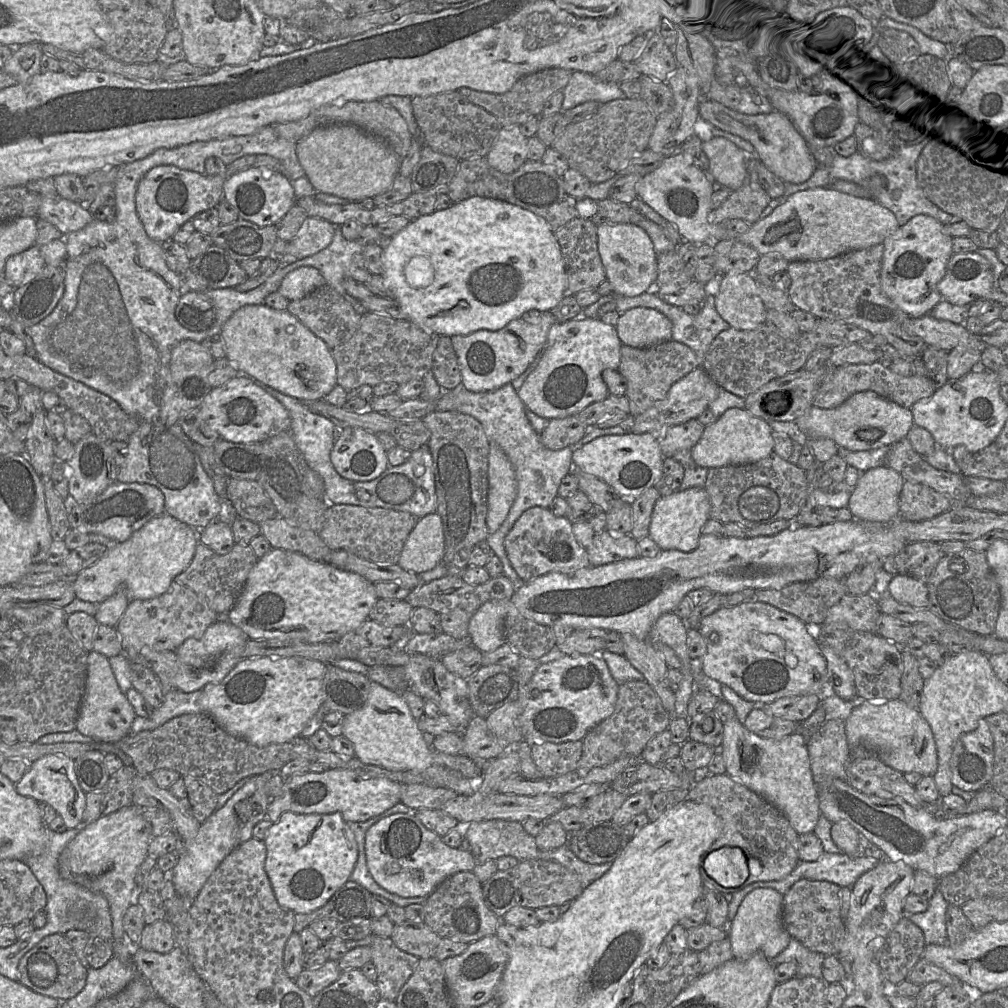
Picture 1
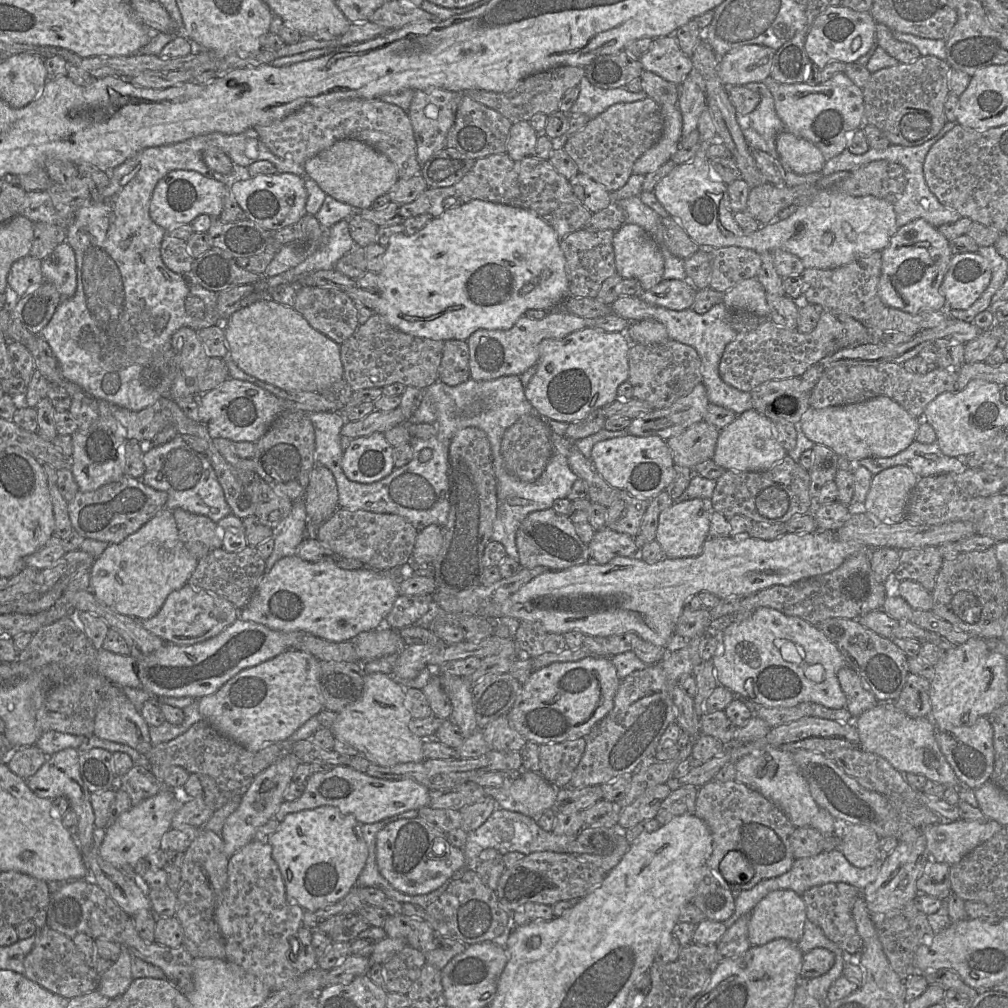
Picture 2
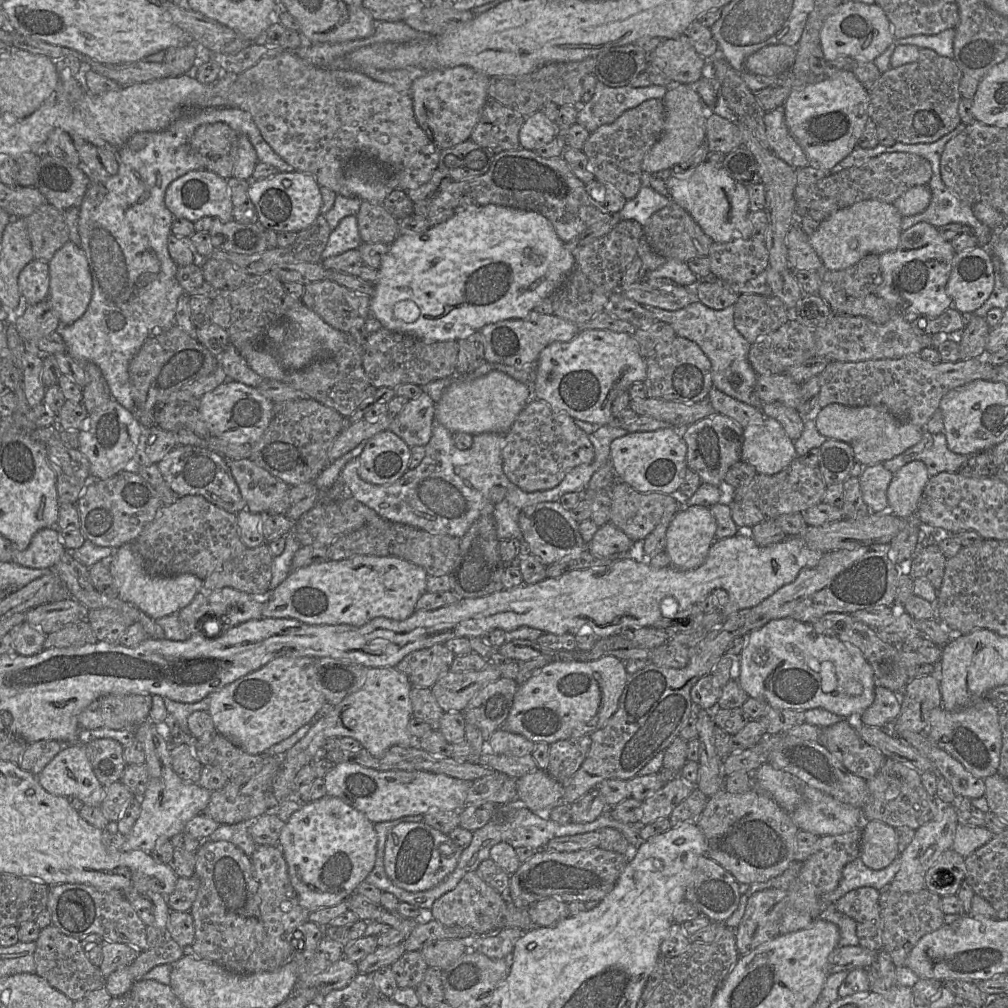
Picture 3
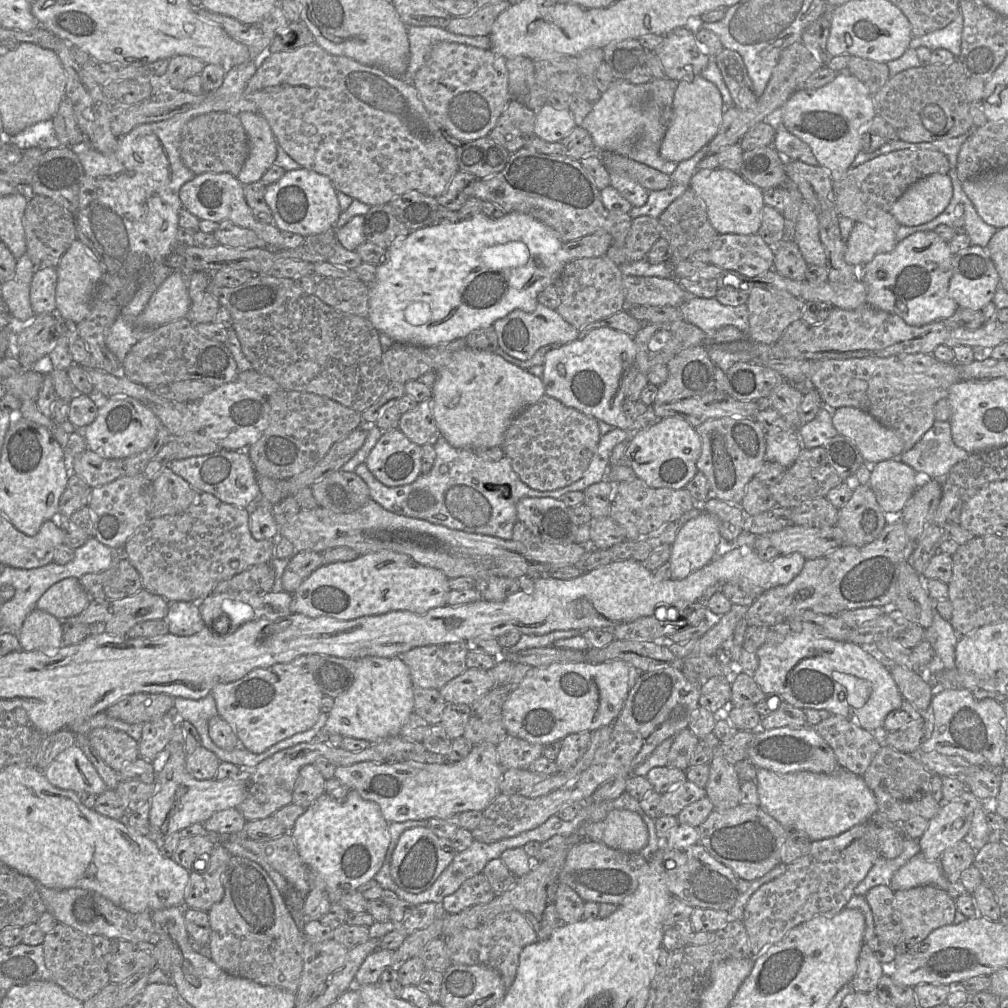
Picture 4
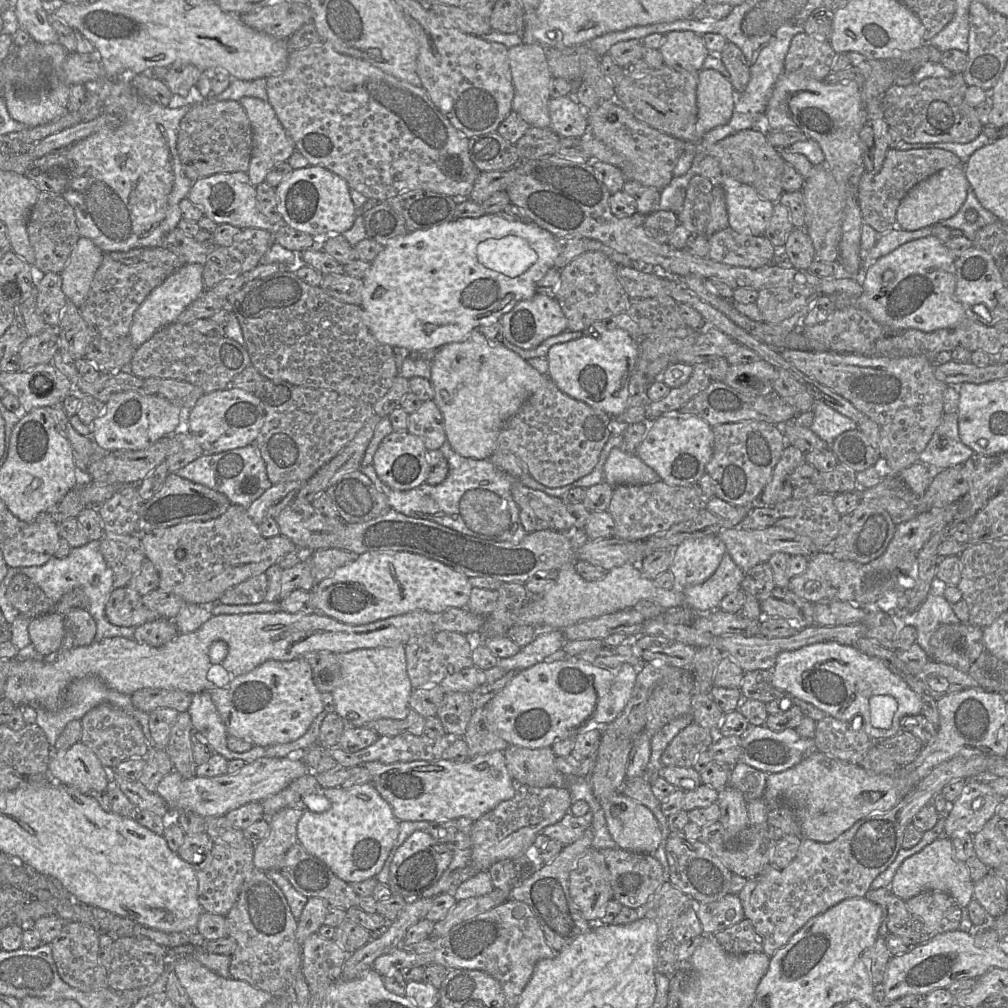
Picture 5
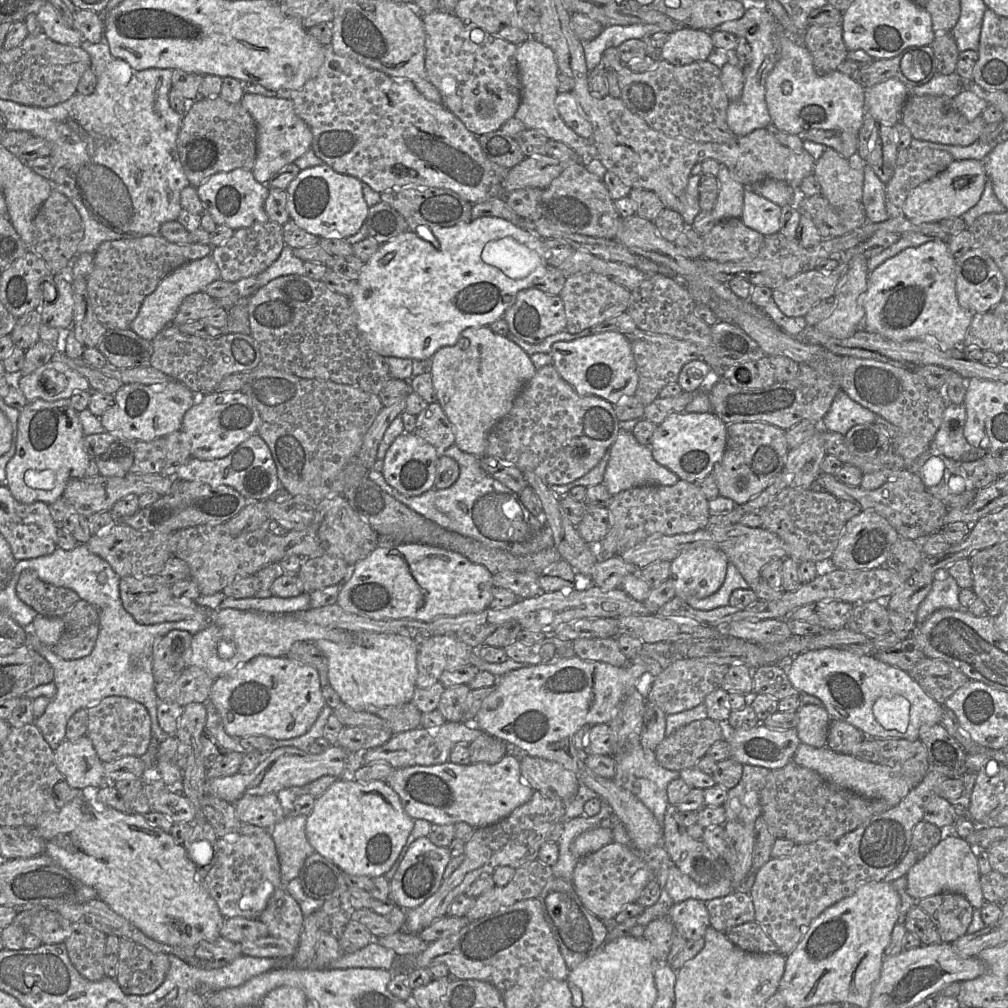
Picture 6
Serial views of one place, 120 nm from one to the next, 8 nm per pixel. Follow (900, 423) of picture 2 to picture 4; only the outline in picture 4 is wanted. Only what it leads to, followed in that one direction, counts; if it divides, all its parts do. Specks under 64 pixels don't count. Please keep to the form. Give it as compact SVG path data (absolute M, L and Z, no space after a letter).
M840 407L832 414L832 424L838 435L851 439L861 453L864 462L878 462L899 458L904 452L902 437L893 429L882 425L870 414L855 407Z

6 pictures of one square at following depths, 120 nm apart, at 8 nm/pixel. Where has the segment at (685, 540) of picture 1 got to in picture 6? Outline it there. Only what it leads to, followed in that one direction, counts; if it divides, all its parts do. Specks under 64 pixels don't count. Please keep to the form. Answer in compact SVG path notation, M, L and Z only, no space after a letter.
M698 546L682 552L670 564L676 596L686 601L706 598L720 589L725 581L728 558L721 550Z

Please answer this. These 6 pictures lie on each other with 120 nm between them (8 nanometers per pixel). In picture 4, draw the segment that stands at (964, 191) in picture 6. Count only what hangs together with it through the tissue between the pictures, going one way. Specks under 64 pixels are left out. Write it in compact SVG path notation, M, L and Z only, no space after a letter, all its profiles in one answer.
M935 173L912 184L892 205L890 213L899 225L917 226L941 214L953 196L948 174Z

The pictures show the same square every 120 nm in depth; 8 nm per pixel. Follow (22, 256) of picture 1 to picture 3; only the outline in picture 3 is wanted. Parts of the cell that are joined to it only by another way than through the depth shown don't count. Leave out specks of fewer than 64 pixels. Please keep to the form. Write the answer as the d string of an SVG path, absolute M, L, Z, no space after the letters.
M33 259L20 272L18 287L26 303L38 304L49 295L49 266L47 262Z

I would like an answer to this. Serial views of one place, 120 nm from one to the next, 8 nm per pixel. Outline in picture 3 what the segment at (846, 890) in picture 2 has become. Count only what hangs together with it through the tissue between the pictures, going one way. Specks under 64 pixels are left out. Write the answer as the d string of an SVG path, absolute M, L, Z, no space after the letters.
M860 887L846 893L835 903L836 909L856 923L858 945L868 950L883 949L883 923L879 909L880 891Z

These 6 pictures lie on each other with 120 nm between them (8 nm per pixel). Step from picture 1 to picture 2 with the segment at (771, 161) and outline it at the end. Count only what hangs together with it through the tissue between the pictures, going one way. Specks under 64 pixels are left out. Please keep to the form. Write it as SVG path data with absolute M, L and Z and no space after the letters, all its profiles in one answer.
M787 130L777 136L776 150L782 165L799 175L819 173L826 162L817 146Z

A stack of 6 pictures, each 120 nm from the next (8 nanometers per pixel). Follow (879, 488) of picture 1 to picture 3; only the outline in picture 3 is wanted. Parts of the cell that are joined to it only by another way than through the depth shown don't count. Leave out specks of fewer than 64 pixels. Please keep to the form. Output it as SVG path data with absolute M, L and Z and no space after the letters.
M911 461L901 467L894 473L887 489L888 512L900 518L915 514L929 478L922 461Z

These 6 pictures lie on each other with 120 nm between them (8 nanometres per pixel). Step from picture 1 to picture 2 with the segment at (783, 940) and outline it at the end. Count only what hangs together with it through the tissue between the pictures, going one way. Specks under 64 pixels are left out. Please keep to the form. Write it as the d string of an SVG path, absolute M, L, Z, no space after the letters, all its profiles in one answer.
M791 890L768 893L750 912L748 939L751 946L785 938L798 942L807 921L802 897Z

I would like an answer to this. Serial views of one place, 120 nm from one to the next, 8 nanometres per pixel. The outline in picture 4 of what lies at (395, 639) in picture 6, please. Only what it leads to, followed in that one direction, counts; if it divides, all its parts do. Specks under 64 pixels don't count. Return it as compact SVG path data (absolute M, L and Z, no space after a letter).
M366 656L356 660L355 679L346 692L335 698L322 732L363 739L371 744L399 736L399 731L414 712L414 686L409 667L401 656Z

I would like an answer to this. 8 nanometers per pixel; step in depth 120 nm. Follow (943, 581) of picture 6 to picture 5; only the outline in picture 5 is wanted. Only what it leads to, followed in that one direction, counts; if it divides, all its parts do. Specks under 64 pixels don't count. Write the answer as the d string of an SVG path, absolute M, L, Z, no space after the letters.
M934 578L930 592L921 606L909 615L909 623L916 629L916 643L927 653L931 660L930 640L942 624L956 624L959 619L952 610L952 605L943 596L947 587L943 581Z

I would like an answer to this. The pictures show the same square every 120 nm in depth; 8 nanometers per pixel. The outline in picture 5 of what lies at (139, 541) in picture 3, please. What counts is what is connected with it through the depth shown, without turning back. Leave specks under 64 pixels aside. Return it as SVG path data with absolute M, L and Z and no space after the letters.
M231 504L224 514L215 519L180 523L139 535L146 559L154 564L159 573L158 590L178 595L186 604L216 602L229 588L252 576L264 573L286 554L300 550L283 535L263 537L258 525L248 516L246 509L235 504Z

